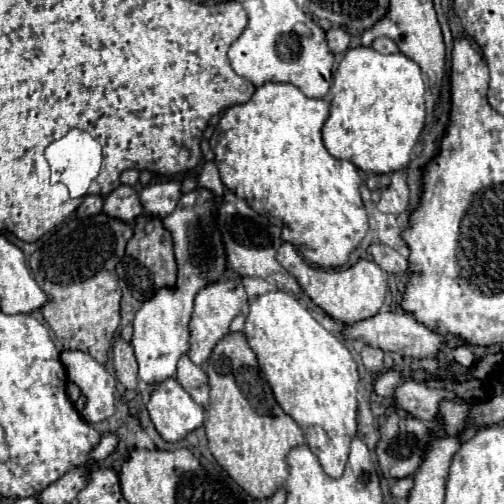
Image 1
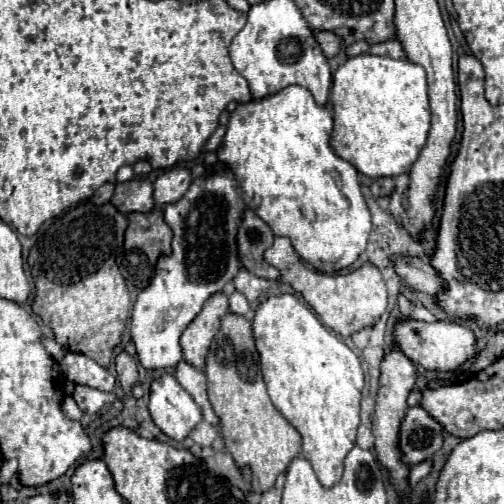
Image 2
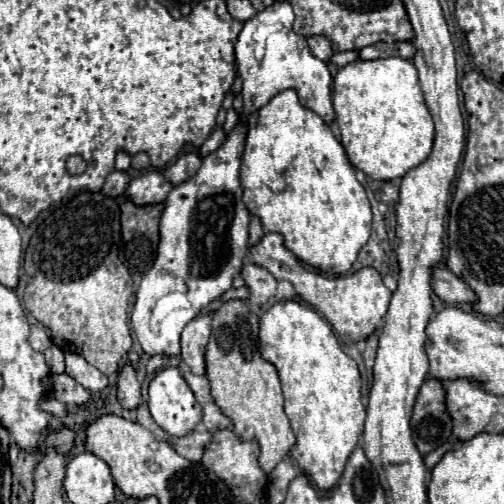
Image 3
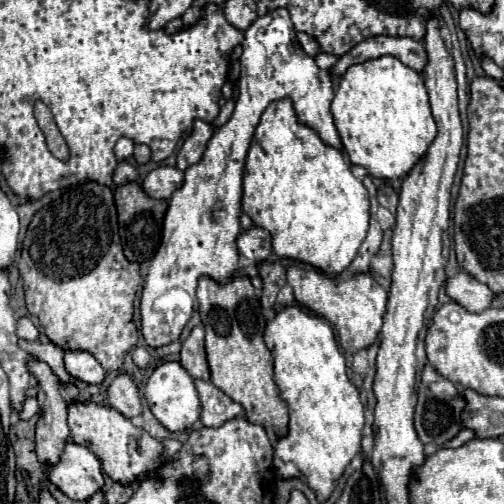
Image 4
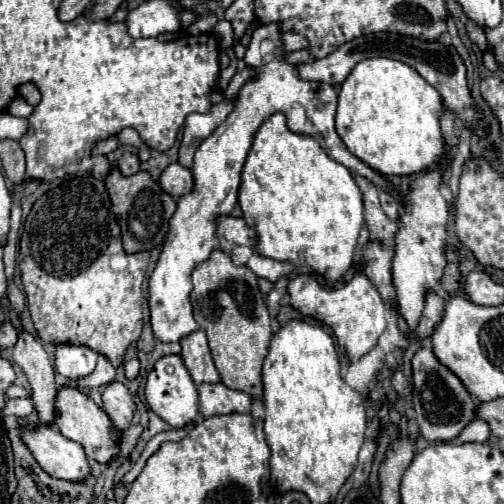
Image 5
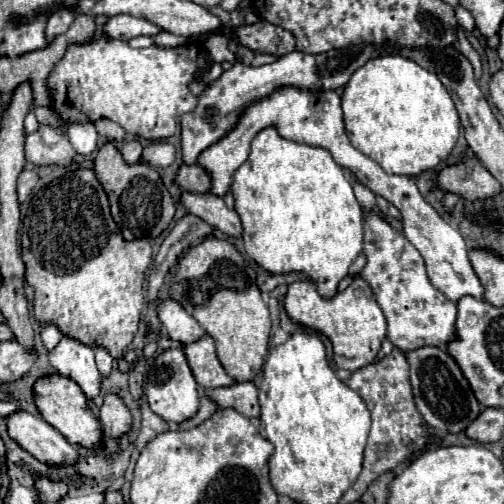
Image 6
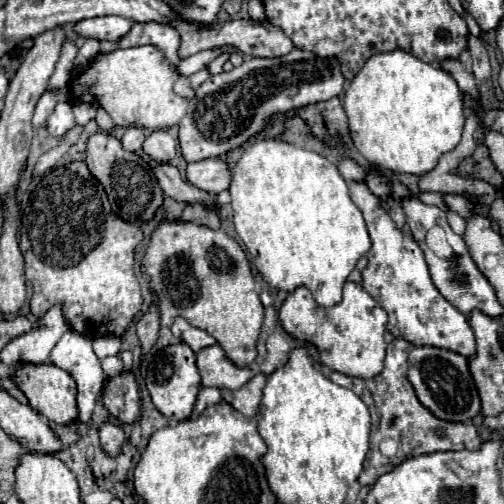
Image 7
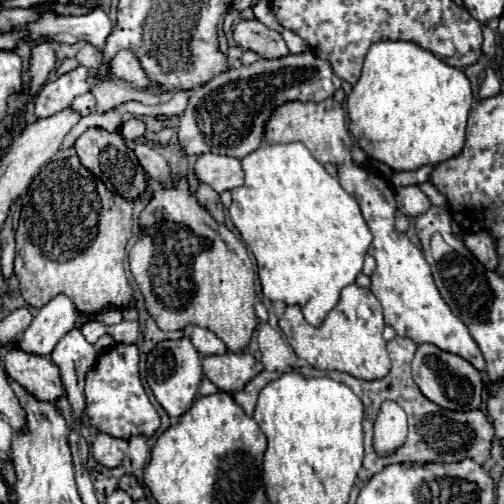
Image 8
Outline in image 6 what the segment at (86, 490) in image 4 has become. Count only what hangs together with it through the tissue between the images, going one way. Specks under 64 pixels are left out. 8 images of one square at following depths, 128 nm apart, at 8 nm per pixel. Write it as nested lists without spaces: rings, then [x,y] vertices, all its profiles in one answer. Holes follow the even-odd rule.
[[[26,410],[12,412],[6,416],[6,428],[8,436],[40,462],[74,464],[78,460],[78,450],[38,414]]]

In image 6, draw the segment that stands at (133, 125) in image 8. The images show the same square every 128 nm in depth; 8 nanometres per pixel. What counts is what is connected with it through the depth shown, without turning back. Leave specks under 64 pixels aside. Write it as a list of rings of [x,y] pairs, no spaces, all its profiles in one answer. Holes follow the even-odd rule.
[[[136,138],[126,140],[124,146],[120,148],[120,152],[122,152],[122,156],[124,156],[124,160],[128,164],[136,164],[140,160],[140,156],[142,156],[142,142],[136,140]]]

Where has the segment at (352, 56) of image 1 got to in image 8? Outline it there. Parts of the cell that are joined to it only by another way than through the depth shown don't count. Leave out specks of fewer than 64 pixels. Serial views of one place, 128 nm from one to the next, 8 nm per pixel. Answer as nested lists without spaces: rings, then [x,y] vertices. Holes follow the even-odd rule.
[[[376,42],[368,50],[362,76],[348,96],[350,132],[356,144],[370,158],[388,164],[392,170],[416,170],[426,164],[436,166],[462,154],[472,100],[472,84],[466,74],[454,66],[448,66],[430,50],[424,50],[414,42]]]

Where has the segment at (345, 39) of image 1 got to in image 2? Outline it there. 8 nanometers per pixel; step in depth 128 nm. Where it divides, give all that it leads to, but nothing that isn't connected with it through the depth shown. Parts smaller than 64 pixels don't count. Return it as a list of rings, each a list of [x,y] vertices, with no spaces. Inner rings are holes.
[[[316,32],[314,36],[316,36],[316,40],[318,40],[318,44],[320,44],[326,58],[332,58],[342,50],[340,38],[334,32]]]

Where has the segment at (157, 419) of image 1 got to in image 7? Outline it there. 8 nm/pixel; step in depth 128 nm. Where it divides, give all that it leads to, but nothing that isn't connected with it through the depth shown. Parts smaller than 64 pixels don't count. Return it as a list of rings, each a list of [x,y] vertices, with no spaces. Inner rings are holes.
[[[184,342],[166,346],[164,350],[158,350],[152,356],[152,362],[148,364],[148,374],[146,374],[146,388],[152,396],[154,406],[172,422],[180,422],[190,418],[198,390],[200,390],[200,374],[196,368],[196,354],[192,348]]]

